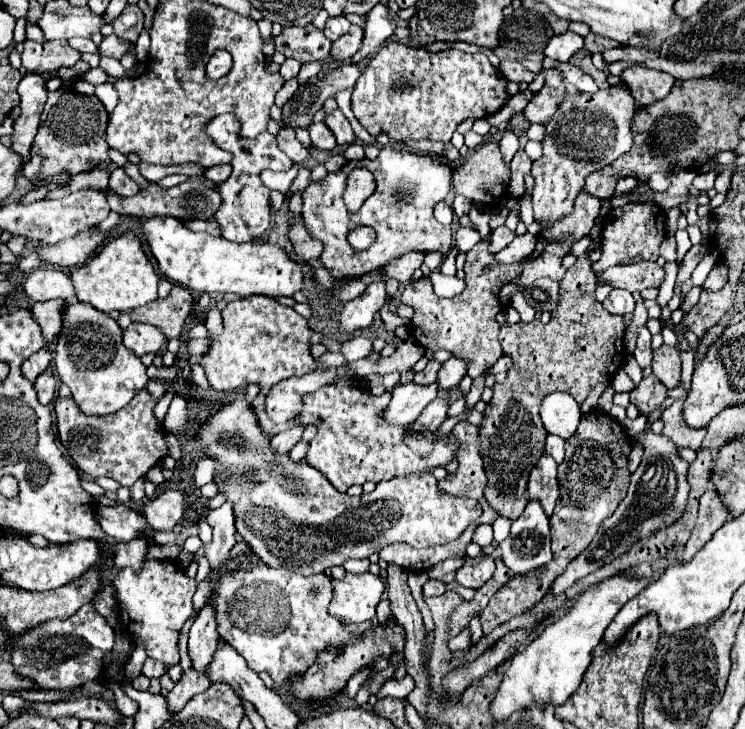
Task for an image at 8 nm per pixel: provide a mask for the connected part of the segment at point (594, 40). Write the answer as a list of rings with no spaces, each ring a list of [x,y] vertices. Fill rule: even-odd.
[[[589,34],[585,38],[585,48],[593,54],[593,52],[605,52],[607,48],[617,48],[619,44],[615,40],[609,40],[609,38],[603,38],[603,36],[593,36]]]

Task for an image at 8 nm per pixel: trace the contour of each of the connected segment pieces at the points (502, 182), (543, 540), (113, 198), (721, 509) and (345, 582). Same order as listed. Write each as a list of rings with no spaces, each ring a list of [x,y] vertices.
[[[499,142],[479,146],[459,168],[453,172],[455,194],[463,194],[473,202],[485,206],[501,206],[507,198],[509,168],[501,160]]]
[[[529,500],[525,512],[513,520],[511,534],[499,544],[499,556],[505,560],[507,568],[513,574],[525,574],[531,568],[539,568],[551,560],[551,534],[549,534],[549,516],[545,514],[539,500]]]
[[[191,178],[179,186],[173,188],[163,188],[157,184],[149,184],[147,190],[141,190],[139,194],[125,198],[125,196],[117,196],[113,192],[109,192],[109,206],[113,212],[123,214],[123,216],[143,216],[143,218],[153,218],[153,216],[173,216],[179,220],[191,220],[191,218],[199,218],[199,220],[213,220],[215,212],[221,206],[221,196],[215,188],[209,188],[205,184],[201,184],[203,178]]]
[[[707,490],[699,498],[699,518],[691,532],[689,542],[685,544],[683,558],[691,560],[697,554],[697,550],[701,550],[711,540],[711,536],[725,524],[727,518],[729,518],[729,510],[721,502],[717,490]]]
[[[347,572],[341,582],[335,580],[329,614],[345,624],[361,624],[373,620],[381,594],[383,582],[379,580],[379,576],[373,576],[371,572],[353,576]]]

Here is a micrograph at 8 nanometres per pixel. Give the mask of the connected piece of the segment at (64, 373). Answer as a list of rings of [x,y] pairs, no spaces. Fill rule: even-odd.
[[[65,304],[63,326],[57,336],[55,370],[63,384],[71,388],[73,400],[85,414],[111,414],[123,408],[135,392],[147,386],[149,376],[141,358],[123,346],[123,330],[105,312],[85,304]]]

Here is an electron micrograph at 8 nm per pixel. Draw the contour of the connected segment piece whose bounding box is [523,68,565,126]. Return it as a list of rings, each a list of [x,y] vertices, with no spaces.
[[[549,68],[549,70],[541,70],[545,74],[545,86],[529,100],[529,104],[523,110],[523,116],[531,122],[531,124],[541,124],[545,126],[553,114],[557,112],[563,94],[565,94],[565,78],[559,70]]]

